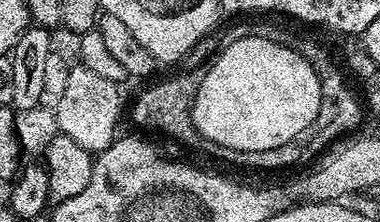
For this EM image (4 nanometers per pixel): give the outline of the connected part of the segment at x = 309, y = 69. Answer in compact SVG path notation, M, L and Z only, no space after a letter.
M244 33L240 39L233 40L215 60L210 60L205 81L201 81L200 89L197 90L196 99L193 101L191 109L192 125L195 127L195 132L199 135L200 140L206 141L208 139L211 145L215 147L228 147L229 150L237 151L277 149L277 145L285 145L289 141L293 141L314 124L318 111L321 109L322 99L321 83L313 71L313 67L305 57L299 55L291 48L285 48L281 44L274 44L269 40L255 37L250 33Z

